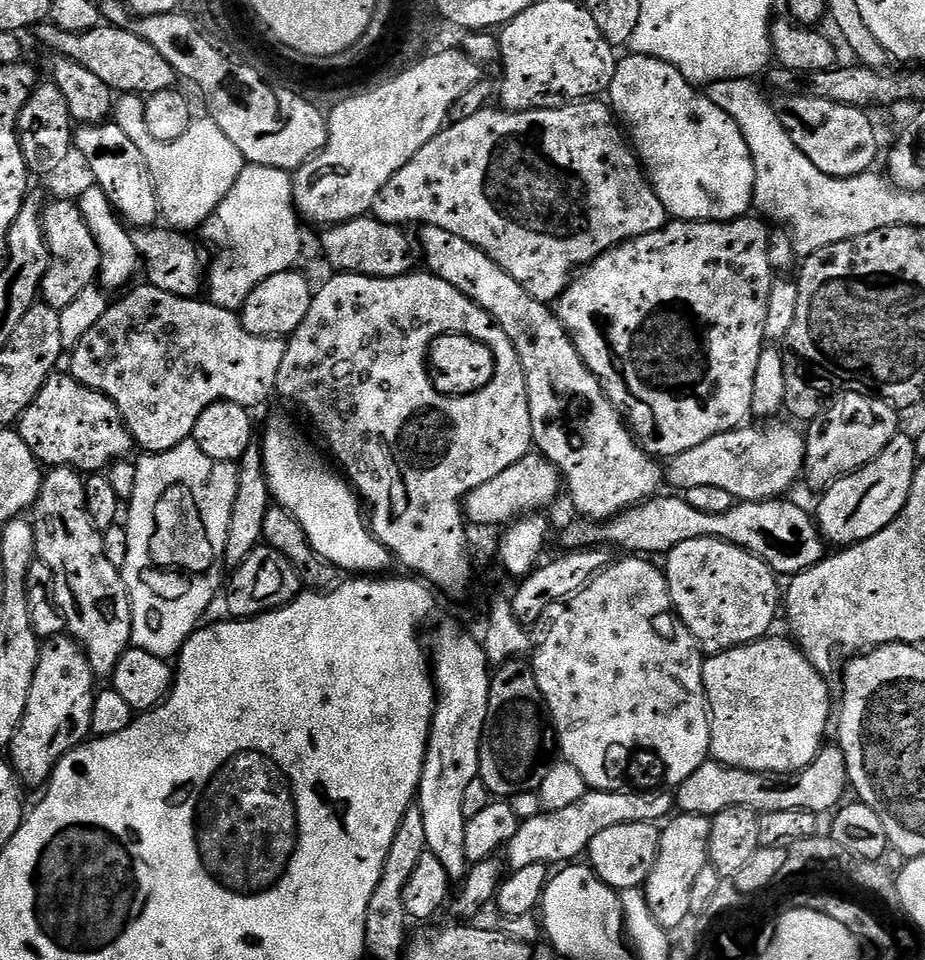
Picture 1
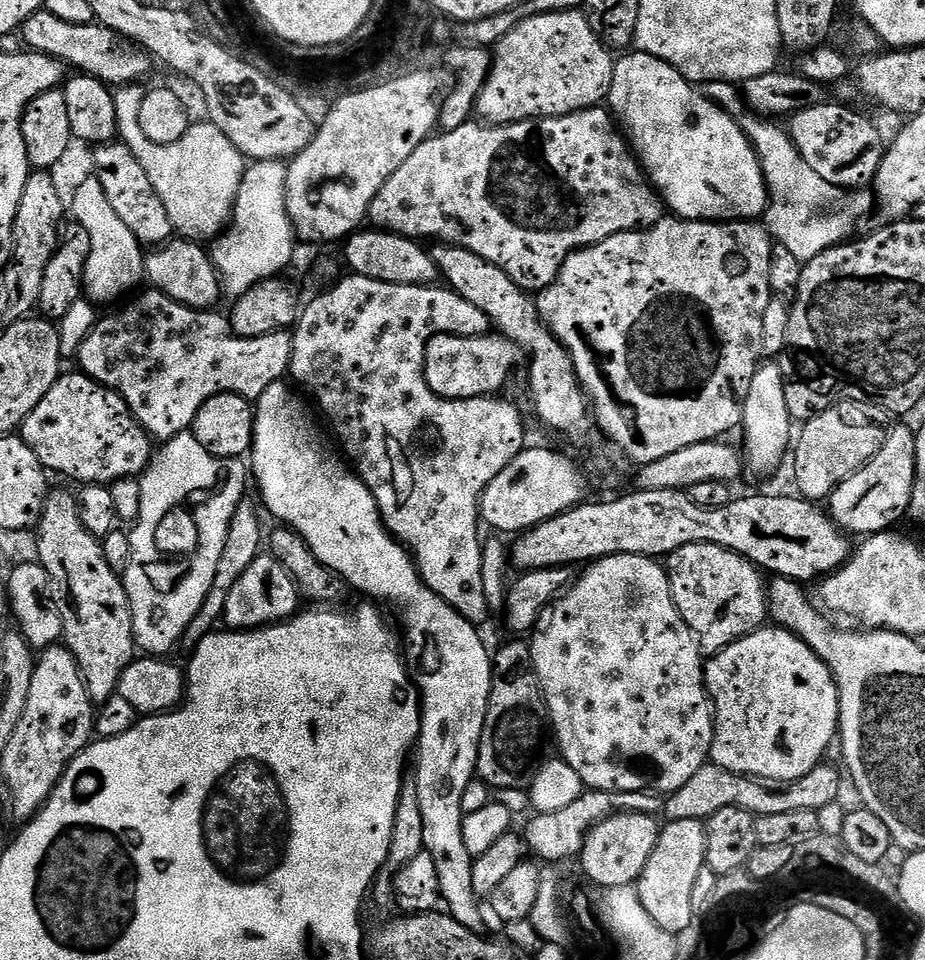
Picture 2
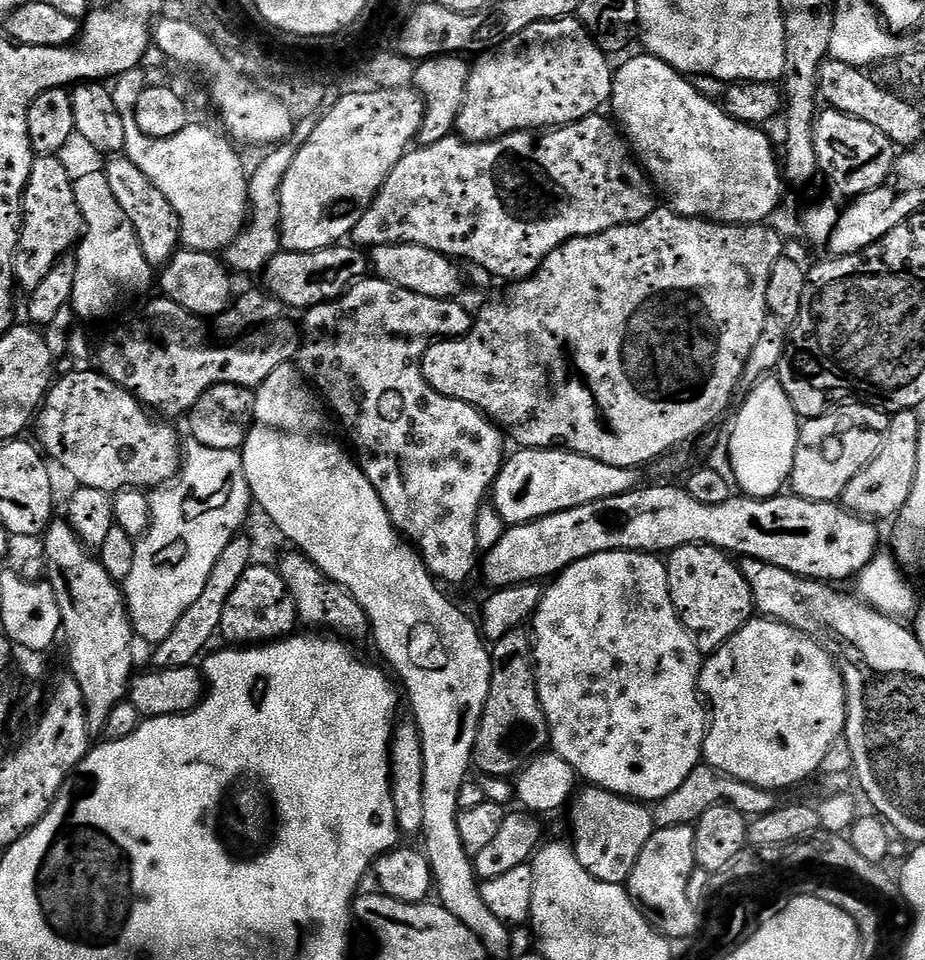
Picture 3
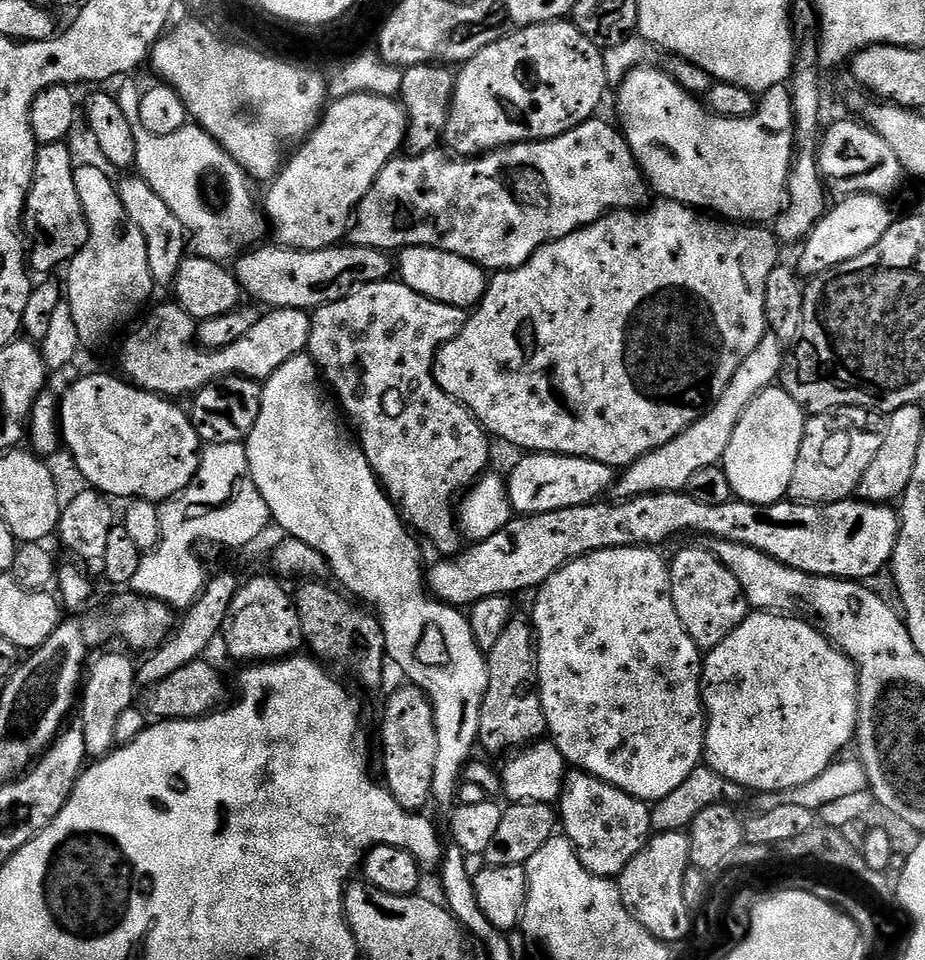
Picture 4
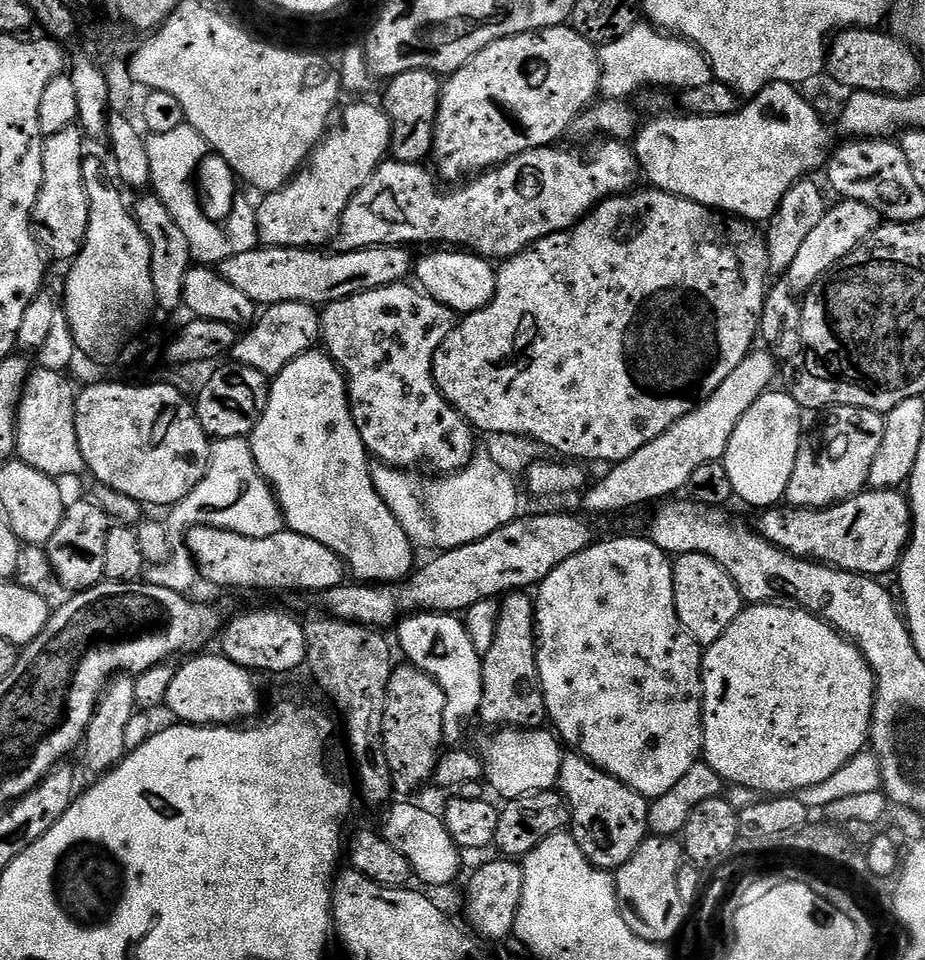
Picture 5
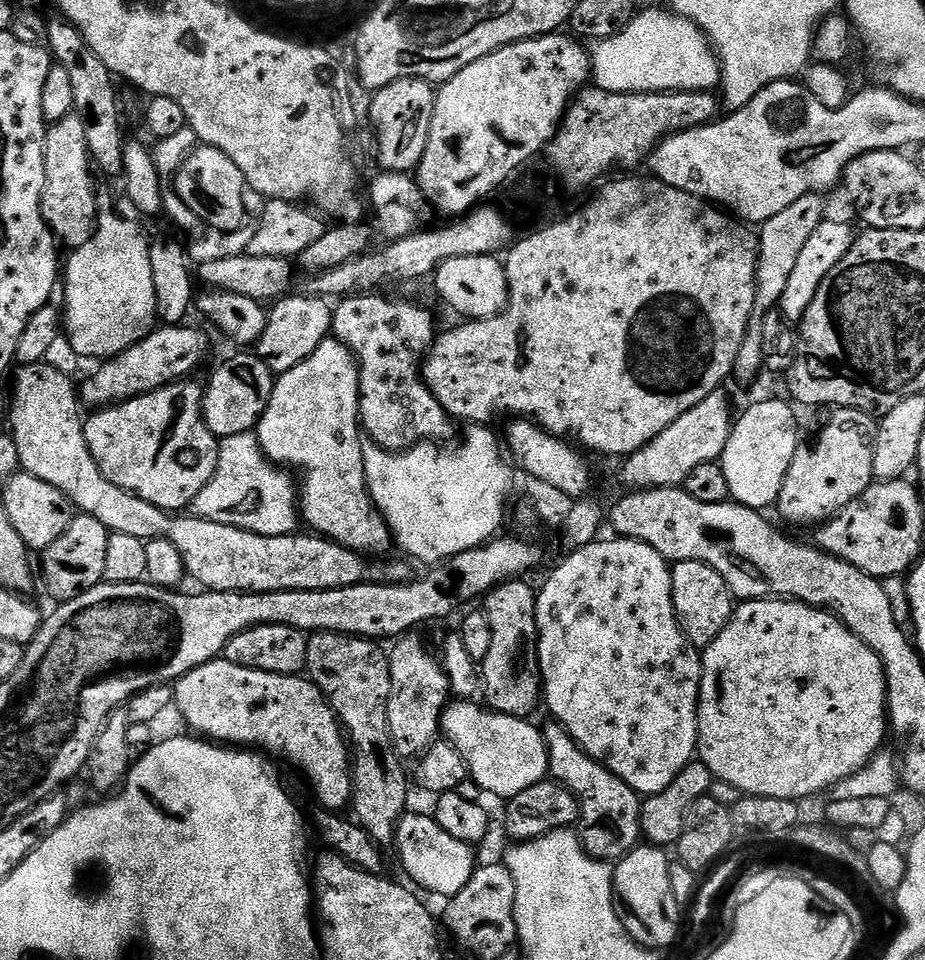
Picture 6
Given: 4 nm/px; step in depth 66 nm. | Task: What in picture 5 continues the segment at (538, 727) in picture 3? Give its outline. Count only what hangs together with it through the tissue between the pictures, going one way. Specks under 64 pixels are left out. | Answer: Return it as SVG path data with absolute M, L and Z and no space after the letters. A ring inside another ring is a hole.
M527 591L510 592L500 600L494 646L482 656L482 706L479 719L493 729L531 730L545 723L544 691L536 657L536 602Z

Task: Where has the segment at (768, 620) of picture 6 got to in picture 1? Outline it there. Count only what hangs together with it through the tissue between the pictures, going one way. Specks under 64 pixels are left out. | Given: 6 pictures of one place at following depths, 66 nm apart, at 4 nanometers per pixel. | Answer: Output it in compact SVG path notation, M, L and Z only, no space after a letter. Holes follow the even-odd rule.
M765 638L756 640L753 644L743 644L737 648L732 648L728 652L717 652L709 655L704 661L704 689L708 695L708 710L712 718L712 751L711 759L719 764L725 764L738 770L750 770L751 772L763 772L765 774L791 774L800 772L803 768L808 768L810 762L819 754L821 748L825 747L824 731L828 728L828 719L834 716L834 700L828 693L828 684L825 673L820 672L815 666L804 657L803 652L791 639L772 640Z

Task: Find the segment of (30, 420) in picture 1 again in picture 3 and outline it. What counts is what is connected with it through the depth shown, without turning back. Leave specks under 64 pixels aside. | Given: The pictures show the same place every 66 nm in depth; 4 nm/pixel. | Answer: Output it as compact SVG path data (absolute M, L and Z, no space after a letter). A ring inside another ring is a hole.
M99 370L68 372L61 380L59 377L44 397L38 413L39 424L38 444L47 459L57 460L77 480L77 485L86 488L109 494L123 492L125 488L155 490L175 481L182 467L182 436L168 425L171 423L157 418L125 388L103 376Z

